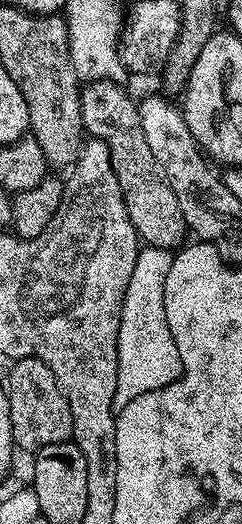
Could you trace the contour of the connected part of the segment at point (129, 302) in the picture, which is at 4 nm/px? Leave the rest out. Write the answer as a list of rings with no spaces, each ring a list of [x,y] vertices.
[[[142,245],[137,251],[135,269],[131,271],[131,280],[127,283],[119,320],[119,372],[114,411],[127,408],[135,396],[143,396],[181,378],[183,360],[179,356],[175,336],[171,336],[163,304],[163,284],[167,284],[167,272],[171,272],[172,263],[173,254],[163,248]]]

